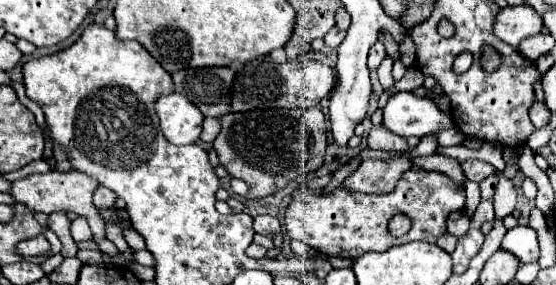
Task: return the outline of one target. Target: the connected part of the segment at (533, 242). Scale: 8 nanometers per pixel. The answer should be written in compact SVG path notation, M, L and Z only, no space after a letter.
M519 225L509 229L501 241L501 247L511 251L521 263L533 263L539 259L539 241L537 231L529 225Z

